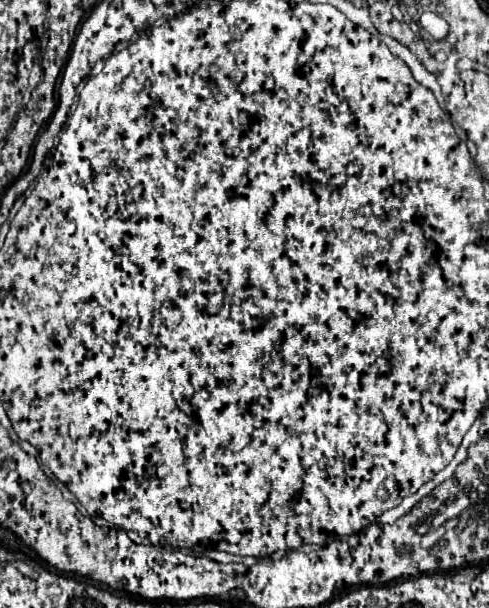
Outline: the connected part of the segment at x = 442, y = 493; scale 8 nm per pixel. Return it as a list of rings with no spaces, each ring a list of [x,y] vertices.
[[[455,472],[451,479],[442,482],[431,495],[444,504],[449,501],[449,496],[457,496],[457,478],[455,478]]]

